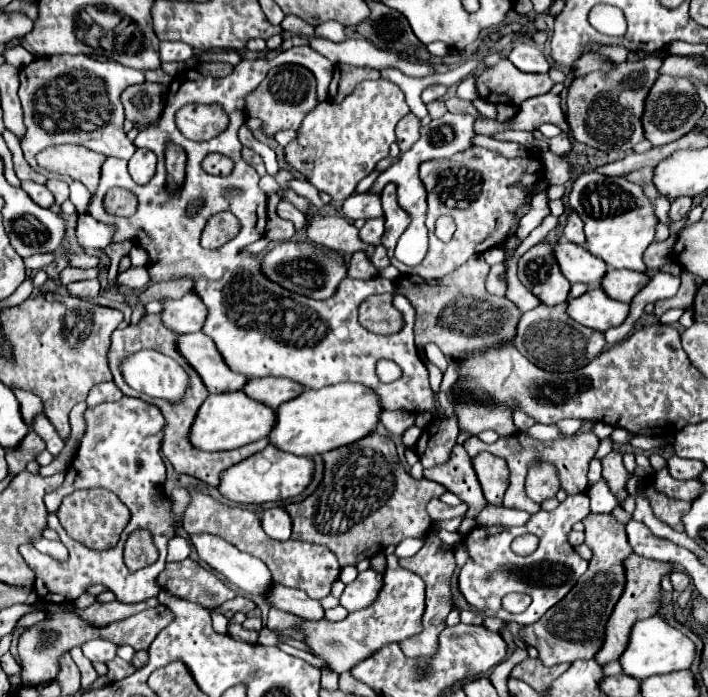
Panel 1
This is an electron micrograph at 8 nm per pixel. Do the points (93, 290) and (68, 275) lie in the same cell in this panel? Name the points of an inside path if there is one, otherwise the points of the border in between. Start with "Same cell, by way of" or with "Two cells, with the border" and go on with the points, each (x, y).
Two cells, with the border (66, 287), (67, 285), (69, 285), (69, 283), (74, 283), (77, 281), (98, 279)

